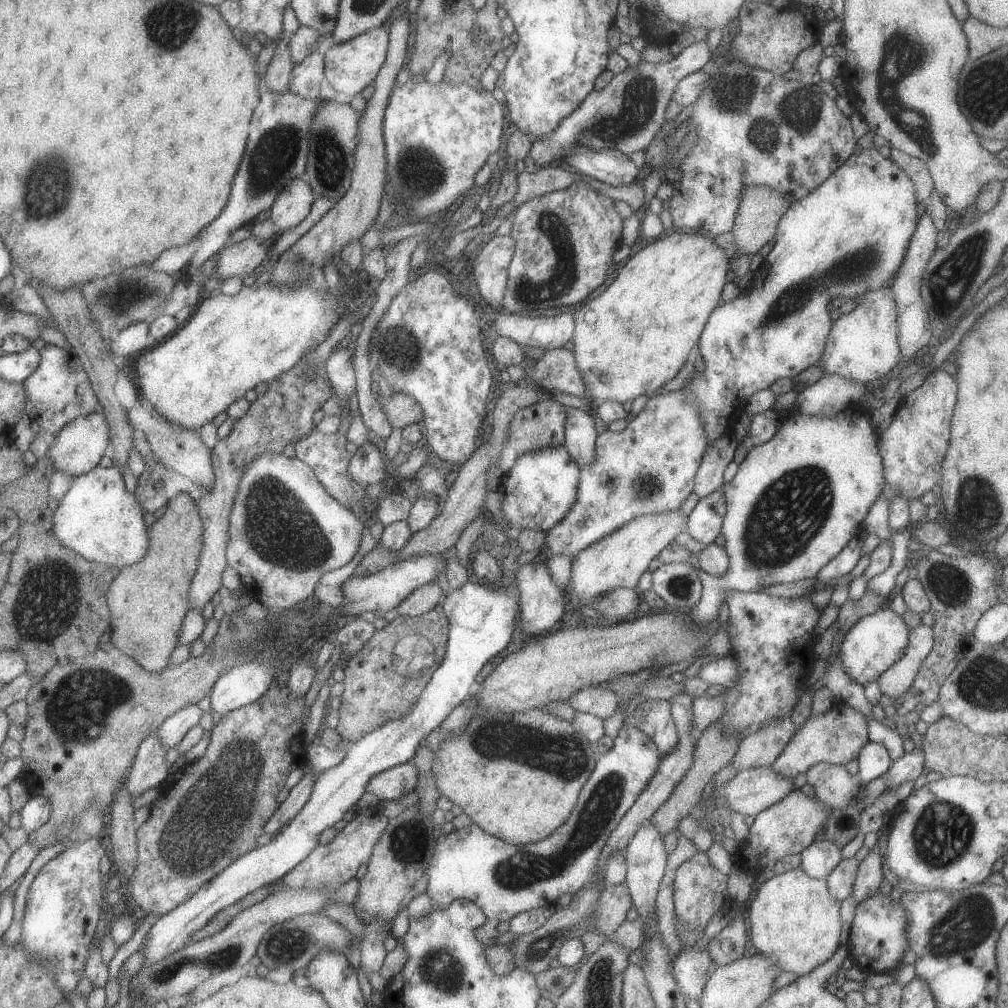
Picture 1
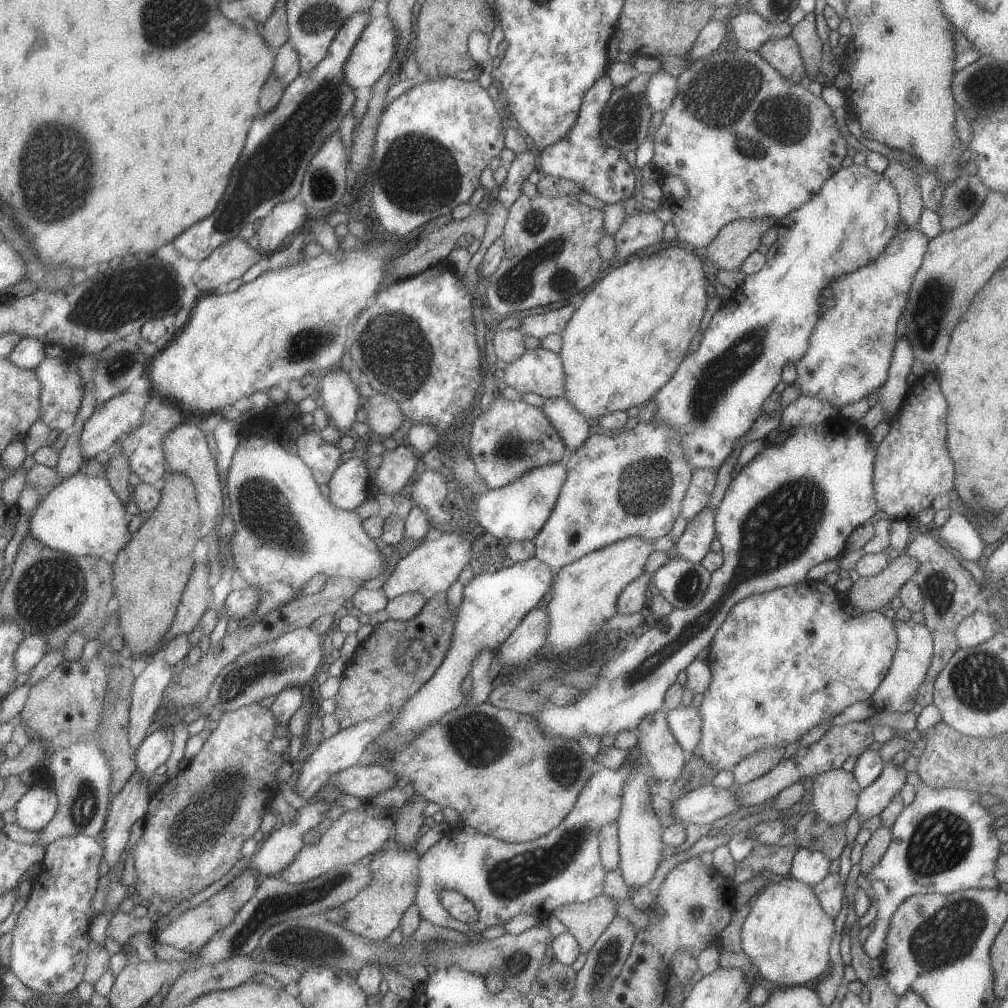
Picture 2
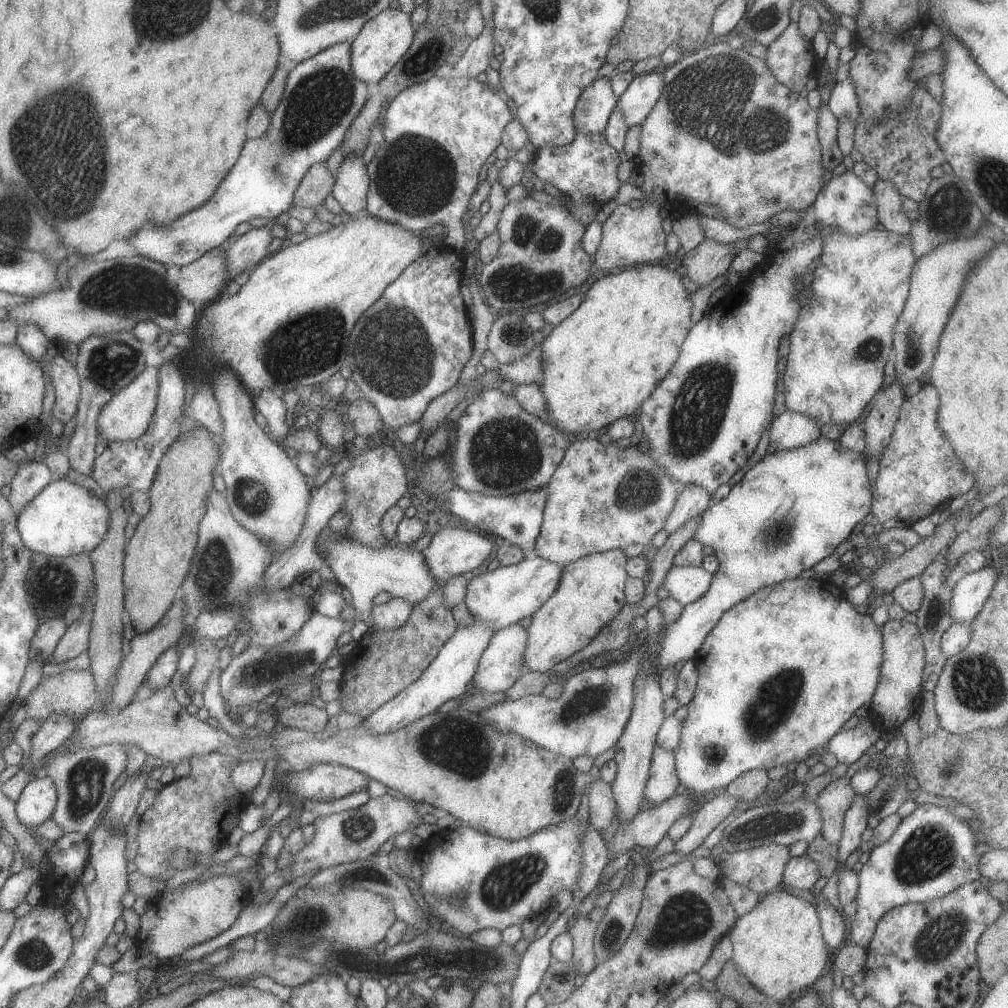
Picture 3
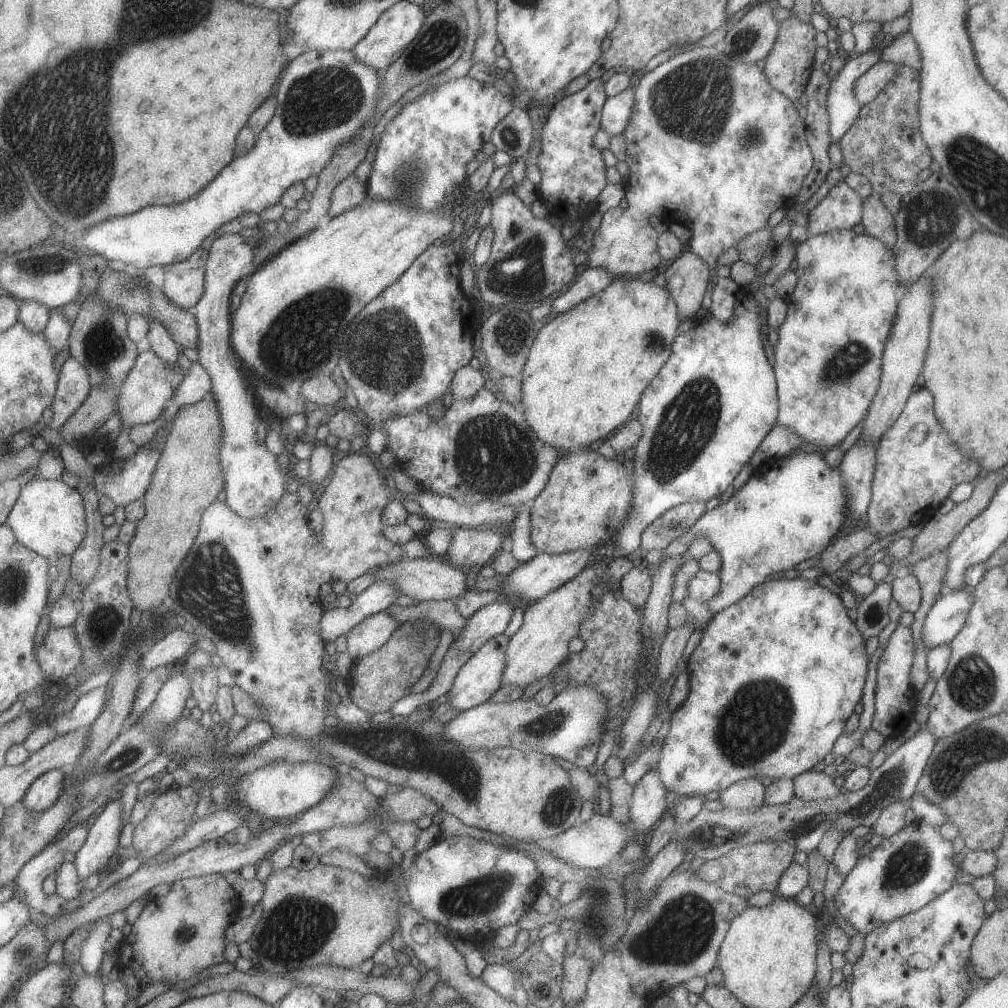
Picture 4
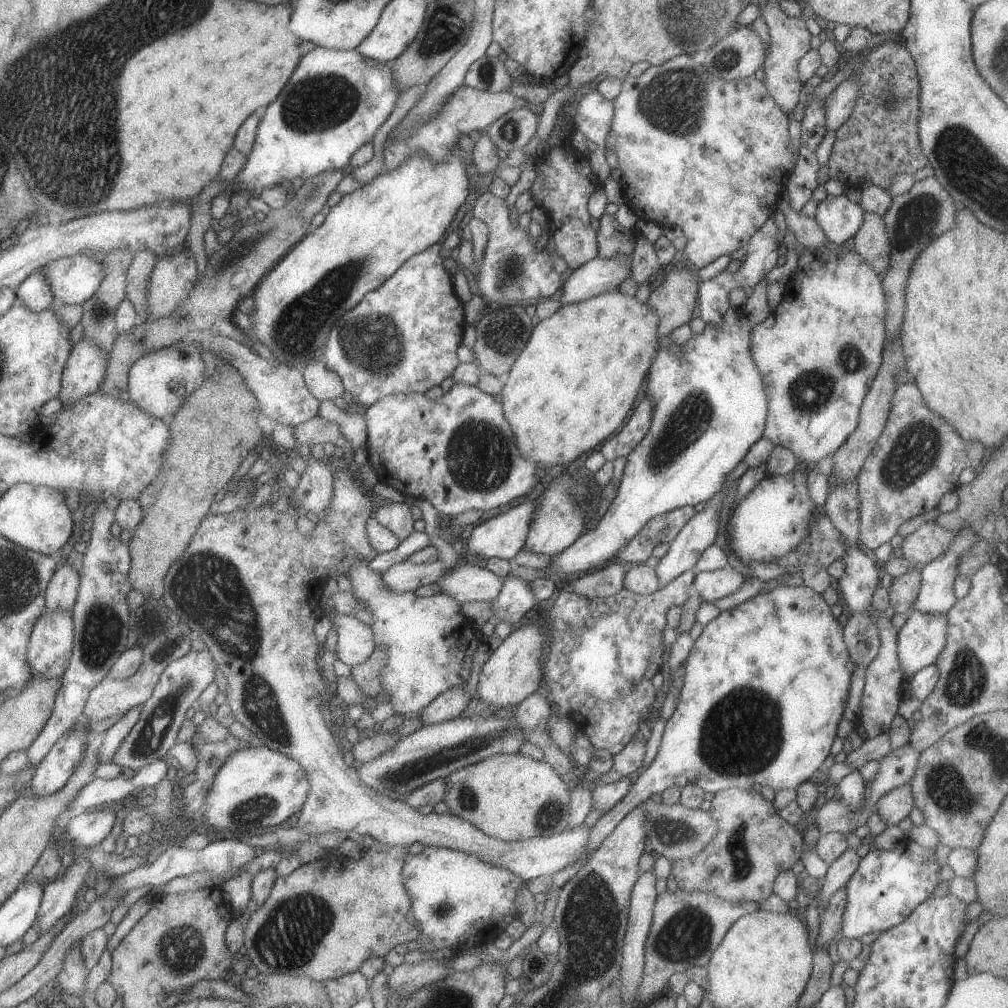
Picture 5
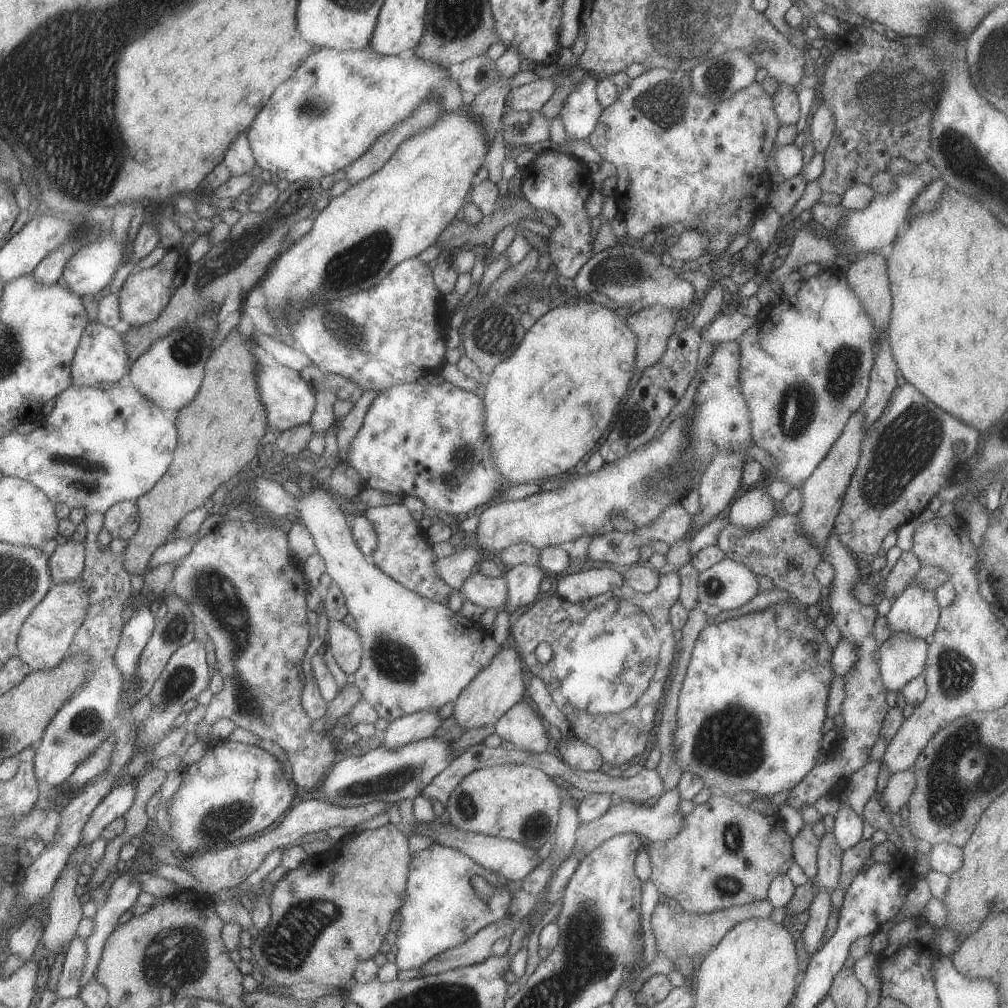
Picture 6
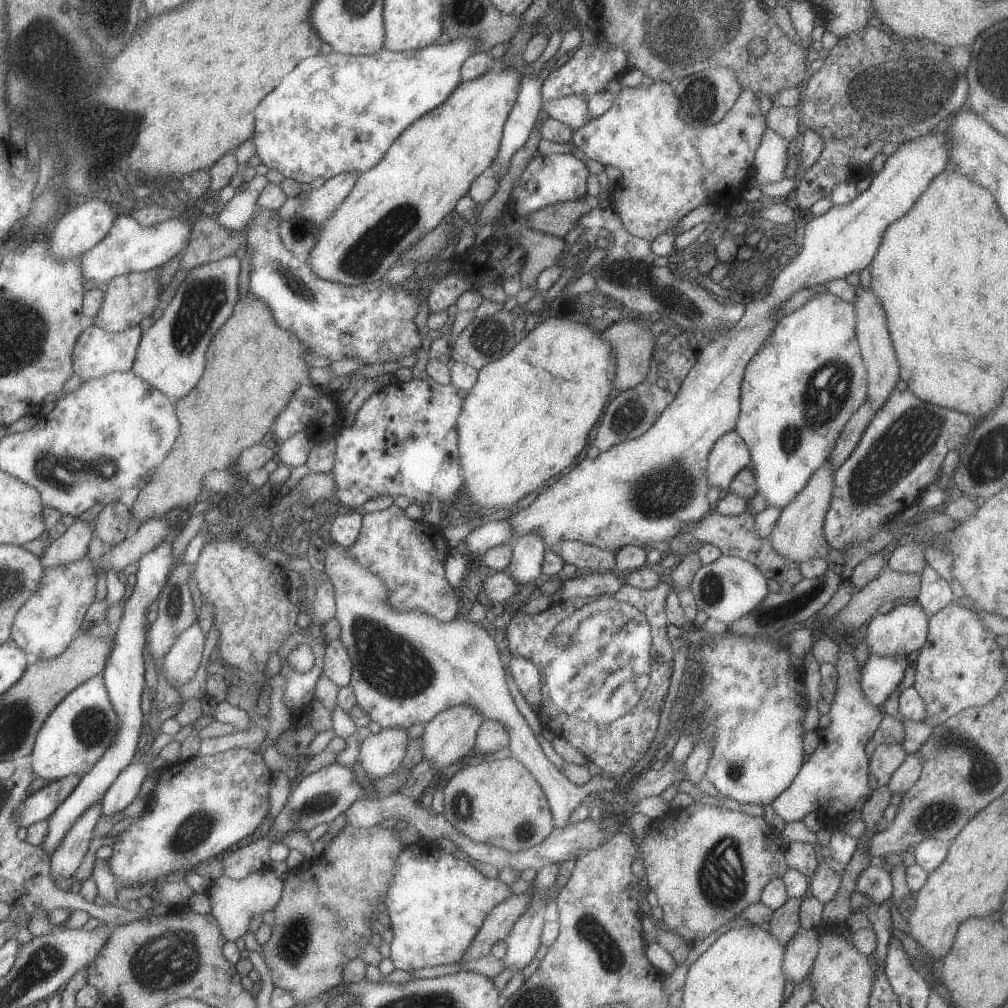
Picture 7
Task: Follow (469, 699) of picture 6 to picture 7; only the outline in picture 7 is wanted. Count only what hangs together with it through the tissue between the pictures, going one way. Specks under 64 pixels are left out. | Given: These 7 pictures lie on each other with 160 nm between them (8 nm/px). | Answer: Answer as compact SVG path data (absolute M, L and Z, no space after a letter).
M456 705L439 712L432 720L428 721L422 736L423 760L431 760L436 764L438 772L452 762L460 760L475 746L477 732L487 721L482 713L473 706Z

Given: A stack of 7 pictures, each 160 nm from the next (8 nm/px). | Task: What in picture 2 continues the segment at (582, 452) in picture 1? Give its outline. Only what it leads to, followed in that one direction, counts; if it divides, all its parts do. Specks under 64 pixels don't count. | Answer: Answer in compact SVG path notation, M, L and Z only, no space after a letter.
M557 397L546 398L540 406L546 418L552 422L552 426L562 438L569 452L578 449L590 437L590 427L587 419L570 406L568 400Z

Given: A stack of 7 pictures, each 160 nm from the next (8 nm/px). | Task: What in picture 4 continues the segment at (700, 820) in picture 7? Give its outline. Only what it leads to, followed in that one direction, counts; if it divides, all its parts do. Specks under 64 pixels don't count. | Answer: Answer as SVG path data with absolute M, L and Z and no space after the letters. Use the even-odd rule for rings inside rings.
M756 777L742 779L721 792L720 800L728 809L748 810L763 805L765 786ZM768 841L738 847L717 859L708 859L695 876L719 886L723 891L747 899L760 891L776 893L782 873L794 861L797 848L787 842Z

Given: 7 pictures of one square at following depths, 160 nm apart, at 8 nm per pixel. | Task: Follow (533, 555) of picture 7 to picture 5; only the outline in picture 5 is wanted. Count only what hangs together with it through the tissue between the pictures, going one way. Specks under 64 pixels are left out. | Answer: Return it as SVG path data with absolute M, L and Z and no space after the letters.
M517 577L505 579L498 596L491 600L493 621L514 624L520 622L538 600L532 595L526 581Z

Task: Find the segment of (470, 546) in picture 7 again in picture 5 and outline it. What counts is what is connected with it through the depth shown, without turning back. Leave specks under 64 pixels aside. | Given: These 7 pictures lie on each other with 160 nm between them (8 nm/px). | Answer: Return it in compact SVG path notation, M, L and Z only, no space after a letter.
M439 560L428 564L412 564L410 561L394 563L381 574L383 588L402 594L422 585L432 584L445 573L446 567Z

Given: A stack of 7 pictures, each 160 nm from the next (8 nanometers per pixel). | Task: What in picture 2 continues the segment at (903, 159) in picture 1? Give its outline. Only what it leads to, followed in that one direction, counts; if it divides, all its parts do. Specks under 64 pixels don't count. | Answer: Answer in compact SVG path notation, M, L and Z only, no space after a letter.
M892 161L883 176L886 180L890 180L896 188L896 194L900 200L900 206L898 206L900 208L900 222L910 226L910 228L917 228L920 214L925 206L922 202L916 174L908 166Z

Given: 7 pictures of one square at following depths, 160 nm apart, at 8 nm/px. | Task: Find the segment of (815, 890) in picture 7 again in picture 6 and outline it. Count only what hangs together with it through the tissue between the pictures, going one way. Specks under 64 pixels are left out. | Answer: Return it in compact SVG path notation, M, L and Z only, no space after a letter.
M833 832L824 833L819 839L817 854L818 874L814 880L816 889L826 889L830 892L838 887L841 875L843 848L837 843Z

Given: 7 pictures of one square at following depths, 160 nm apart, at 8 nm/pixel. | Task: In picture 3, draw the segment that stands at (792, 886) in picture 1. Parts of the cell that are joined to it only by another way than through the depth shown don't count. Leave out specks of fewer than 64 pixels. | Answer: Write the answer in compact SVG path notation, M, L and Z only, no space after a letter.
M783 887L763 896L752 910L738 918L729 935L733 946L732 960L735 965L756 989L777 1003L789 1003L790 994L800 992L808 986L812 987L814 981L822 974L830 956L830 948L822 934L817 908L808 900L795 896L792 891Z

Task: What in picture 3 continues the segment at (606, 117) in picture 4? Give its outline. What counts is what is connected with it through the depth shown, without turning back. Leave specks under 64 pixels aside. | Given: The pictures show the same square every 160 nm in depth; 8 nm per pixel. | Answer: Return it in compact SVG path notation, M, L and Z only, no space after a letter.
M660 72L634 75L626 92L619 96L618 107L623 110L628 126L641 124L656 106L666 86L662 76Z

